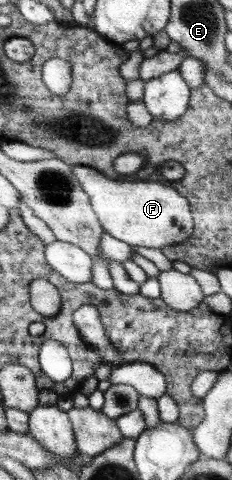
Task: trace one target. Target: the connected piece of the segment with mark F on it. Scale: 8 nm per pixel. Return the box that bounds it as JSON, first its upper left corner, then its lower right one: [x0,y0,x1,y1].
[72,165,193,248]

